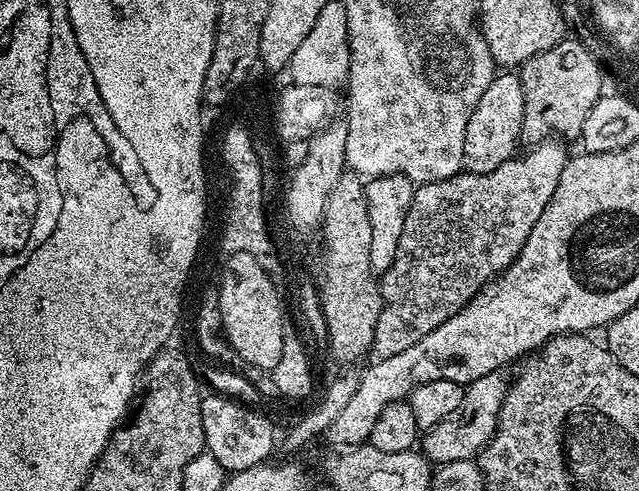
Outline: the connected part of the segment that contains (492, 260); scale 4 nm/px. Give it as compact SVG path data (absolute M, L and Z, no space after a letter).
M560 141L538 143L525 150L528 151L525 155L517 154L485 175L451 175L442 181L419 184L413 190L394 259L378 279L384 308L372 338L371 350L376 351L376 359L394 357L394 353L402 353L402 349L422 341L430 329L438 329L442 321L461 311L491 279L515 261L530 229L534 229L542 209L546 209L554 189L558 189L558 177L570 158L570 151L563 146L567 147Z

